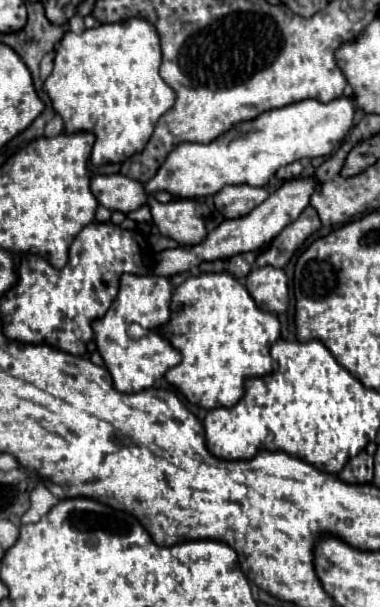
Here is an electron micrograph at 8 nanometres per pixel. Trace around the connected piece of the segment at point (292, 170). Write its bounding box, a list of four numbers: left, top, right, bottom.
[276,161,302,181]

